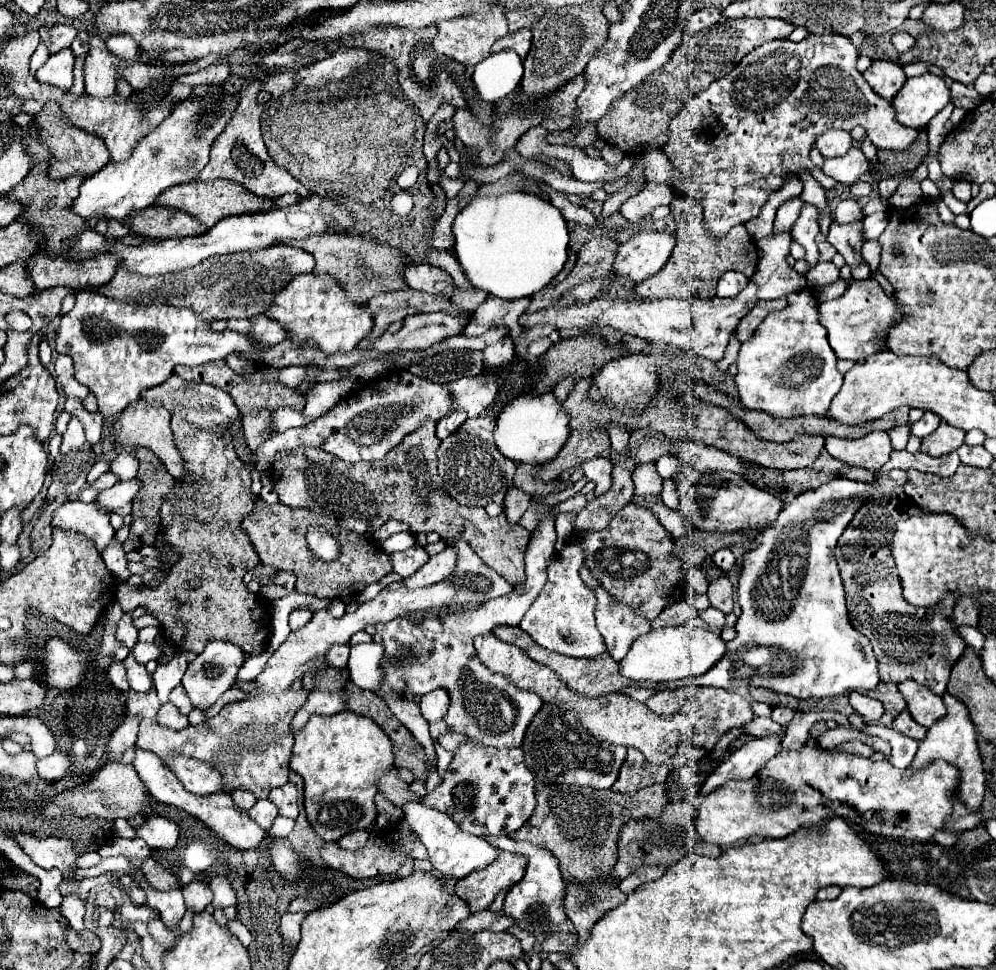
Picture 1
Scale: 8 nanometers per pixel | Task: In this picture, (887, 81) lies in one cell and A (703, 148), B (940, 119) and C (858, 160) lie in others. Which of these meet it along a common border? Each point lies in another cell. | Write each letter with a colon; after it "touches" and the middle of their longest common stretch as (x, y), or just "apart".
A: touches (873, 90)
B: apart
C: apart

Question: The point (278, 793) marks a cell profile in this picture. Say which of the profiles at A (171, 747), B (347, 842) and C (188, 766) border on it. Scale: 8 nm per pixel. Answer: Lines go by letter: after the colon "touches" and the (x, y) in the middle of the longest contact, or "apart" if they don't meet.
A: touches (276, 786)
B: apart
C: apart

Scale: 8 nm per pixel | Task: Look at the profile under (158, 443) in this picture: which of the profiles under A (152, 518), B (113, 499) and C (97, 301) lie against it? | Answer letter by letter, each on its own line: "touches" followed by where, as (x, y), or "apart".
A: touches (159, 459)
B: apart
C: touches (128, 405)

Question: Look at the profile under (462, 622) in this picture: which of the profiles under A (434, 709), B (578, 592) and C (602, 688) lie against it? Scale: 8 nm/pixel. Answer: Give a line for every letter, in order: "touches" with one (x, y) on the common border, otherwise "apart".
A: touches (448, 697)
B: touches (542, 587)
C: touches (505, 624)

